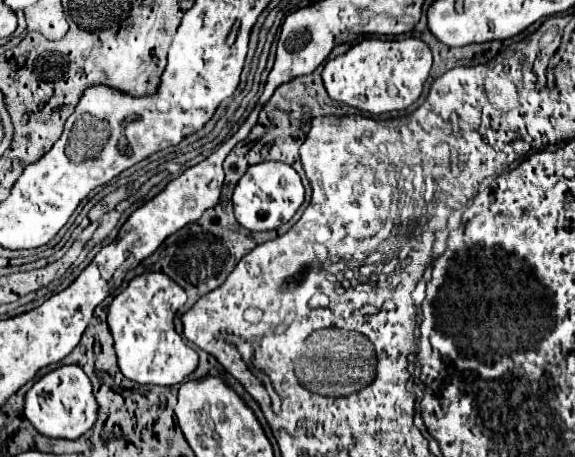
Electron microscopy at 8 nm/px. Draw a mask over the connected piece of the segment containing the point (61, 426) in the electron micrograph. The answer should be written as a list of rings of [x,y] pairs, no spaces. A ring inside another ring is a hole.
[[[59,366],[39,378],[25,394],[25,418],[49,438],[75,440],[85,434],[97,420],[97,402],[87,374],[79,366]]]

